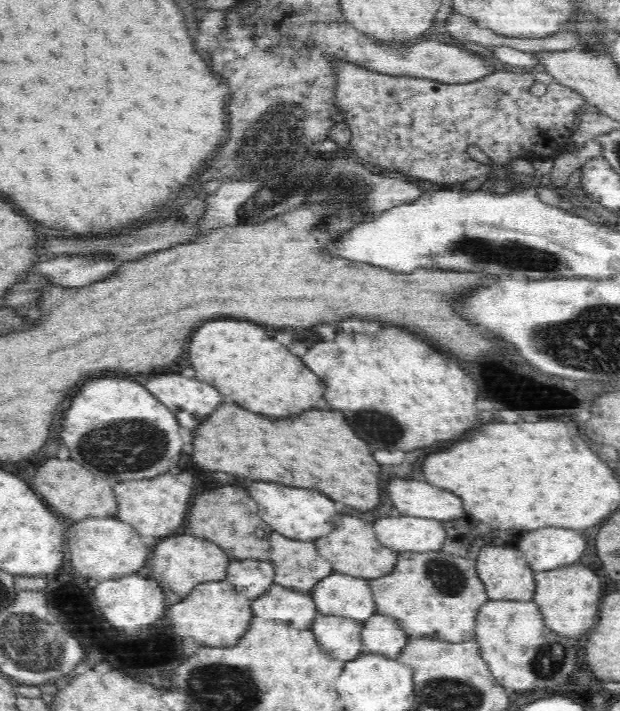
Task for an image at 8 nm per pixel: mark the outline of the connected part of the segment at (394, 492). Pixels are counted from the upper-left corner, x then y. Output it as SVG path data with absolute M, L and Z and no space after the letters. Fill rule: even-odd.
M394 478L386 490L390 500L394 502L394 508L400 512L399 515L438 521L464 516L464 504L460 504L460 498L436 486L413 479Z

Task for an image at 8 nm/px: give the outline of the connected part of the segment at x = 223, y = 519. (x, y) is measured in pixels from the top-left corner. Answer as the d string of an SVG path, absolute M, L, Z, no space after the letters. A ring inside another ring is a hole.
M224 486L220 490L200 494L196 498L196 502L206 512L190 512L188 514L186 530L184 530L186 534L200 536L204 540L212 540L214 544L217 544L229 556L230 560L236 560L237 558L264 558L269 560L271 544L269 543L268 530L266 530L268 526L266 524L262 526L262 520L258 520L256 502L250 498L250 494L246 490L236 488L236 486ZM224 498L230 498L230 504L224 504ZM250 526L252 526L252 530L254 528L256 530L254 532L246 532L246 528L250 528ZM256 532L260 532L262 536L258 538Z

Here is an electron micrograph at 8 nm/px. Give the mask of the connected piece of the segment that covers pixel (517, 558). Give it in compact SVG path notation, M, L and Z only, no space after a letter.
M492 544L481 548L476 559L476 572L484 583L490 599L520 600L530 602L535 592L535 578L532 567L524 554L510 544Z

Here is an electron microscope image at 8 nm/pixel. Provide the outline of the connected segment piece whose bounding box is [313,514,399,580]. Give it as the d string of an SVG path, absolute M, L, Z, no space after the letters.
M336 514L336 522L334 522L334 530L330 534L325 533L324 536L313 541L322 555L331 565L333 572L347 574L348 576L360 577L370 580L373 577L384 576L393 570L393 566L397 562L399 552L385 547L376 538L372 524L362 522L354 516L348 514Z

